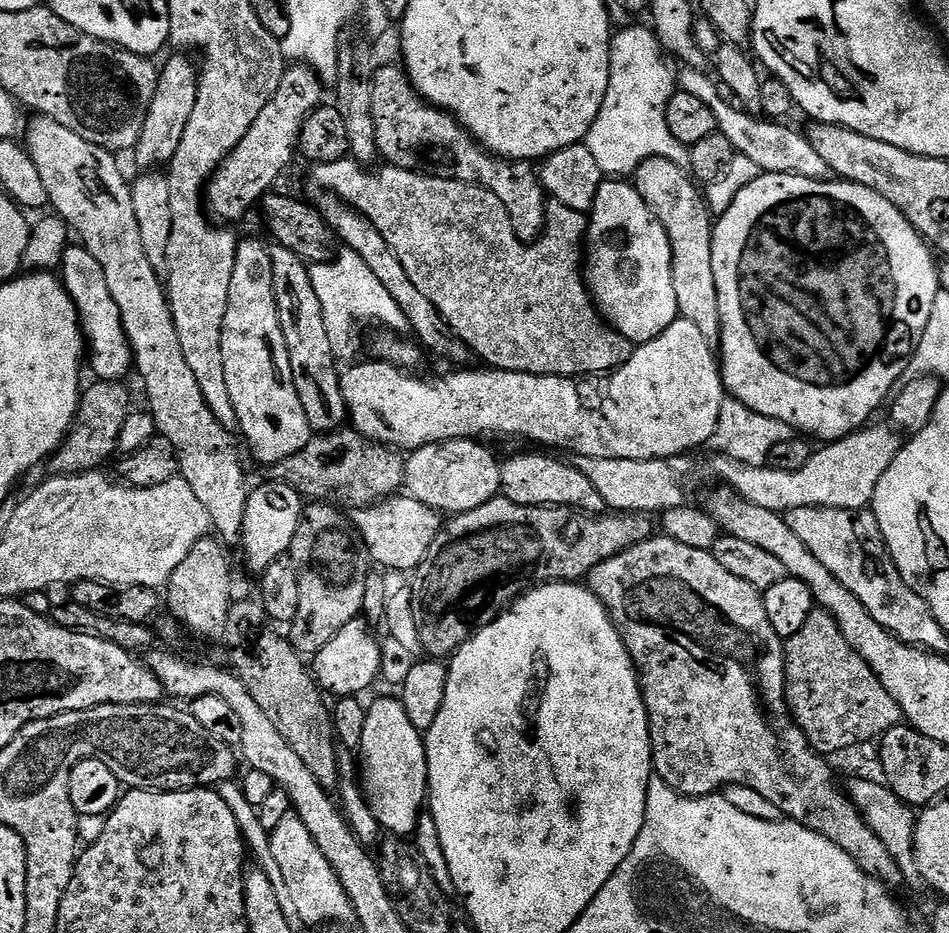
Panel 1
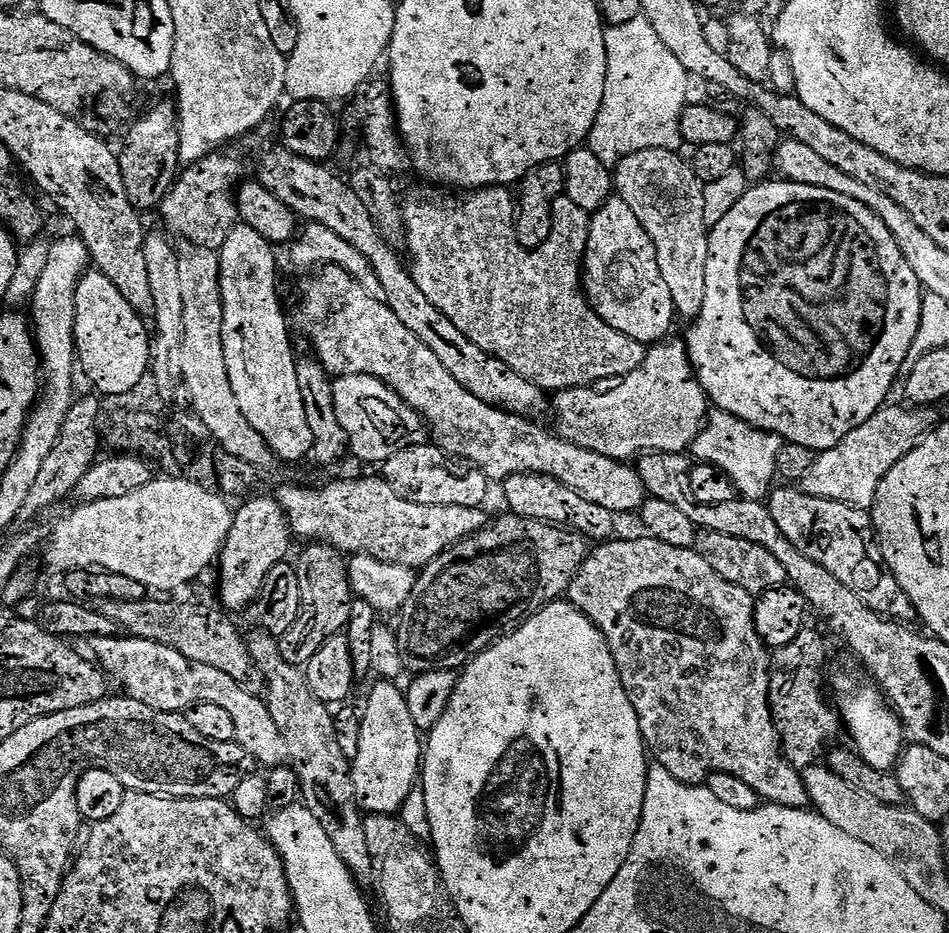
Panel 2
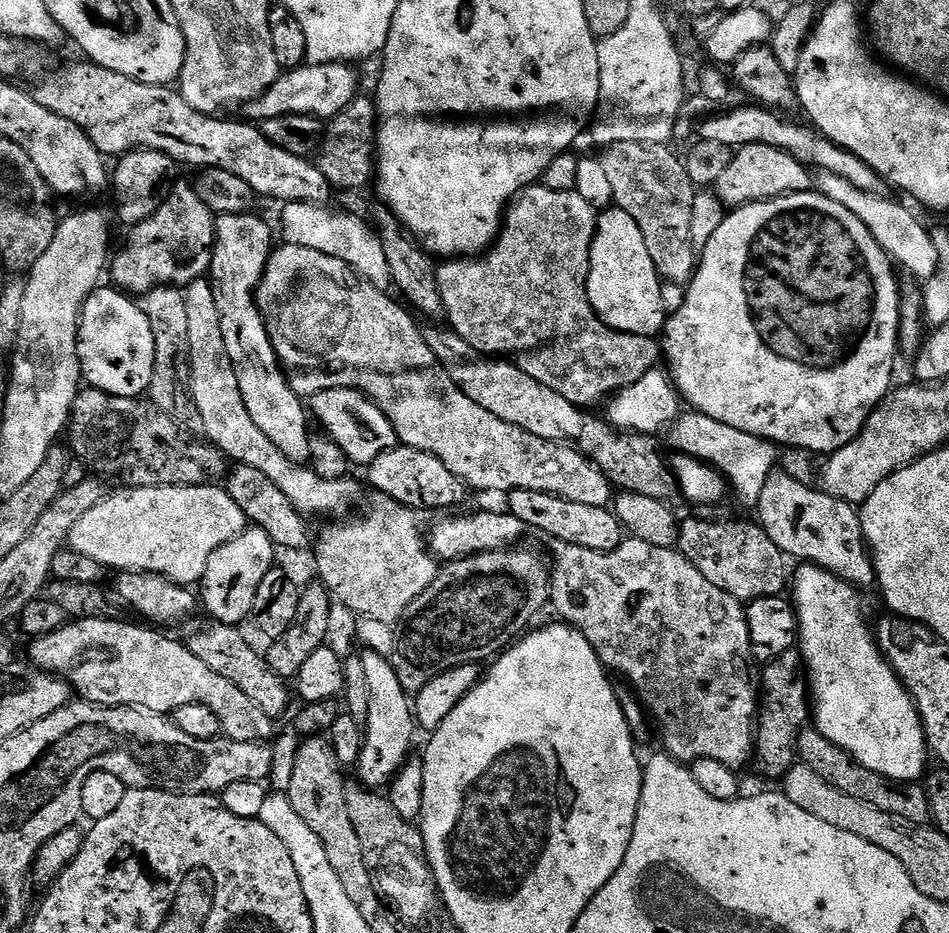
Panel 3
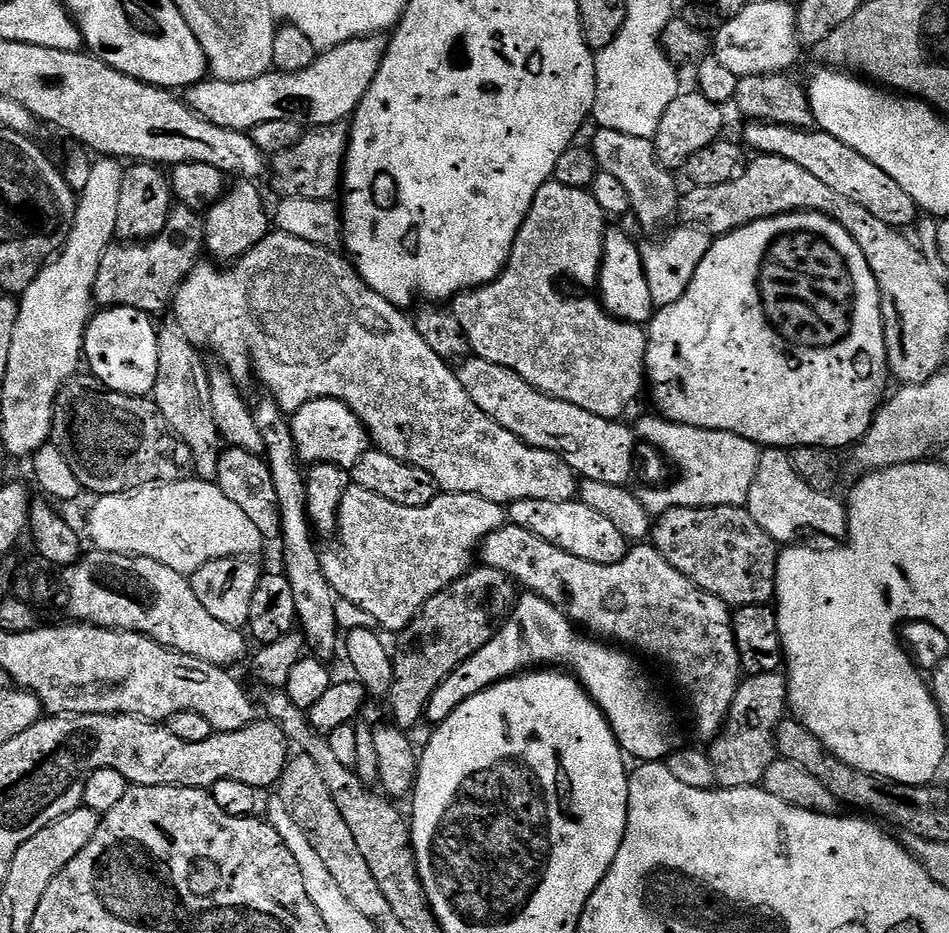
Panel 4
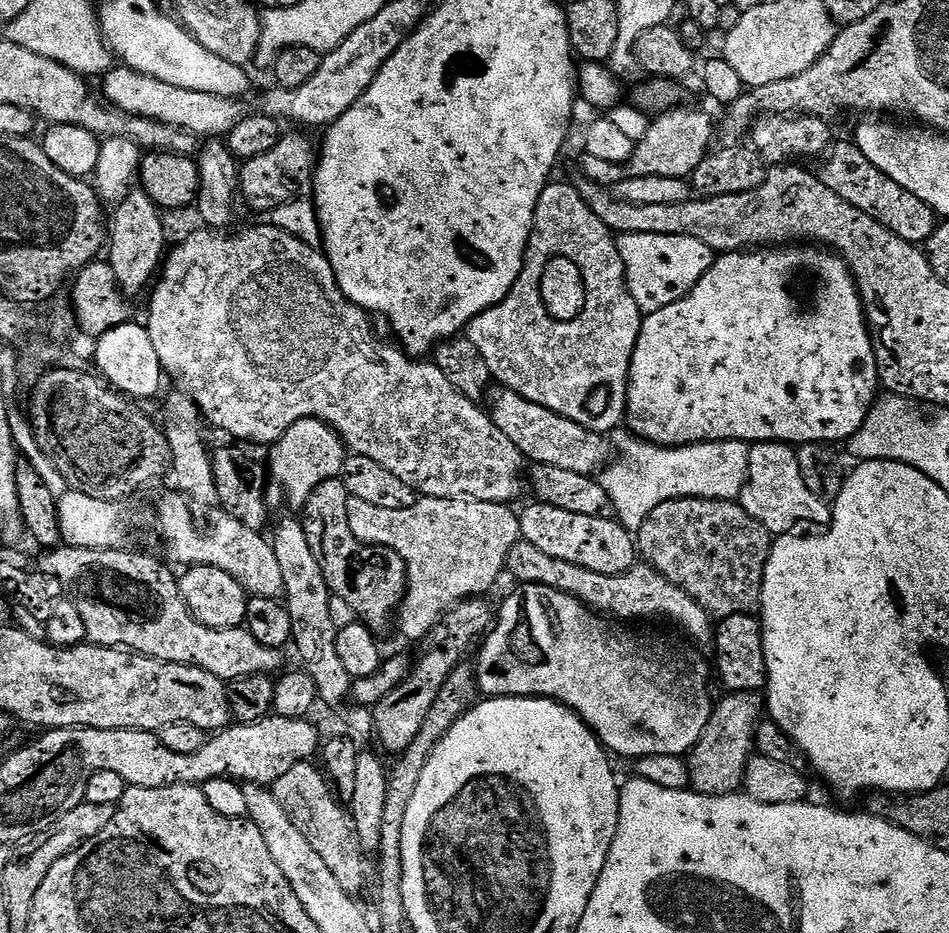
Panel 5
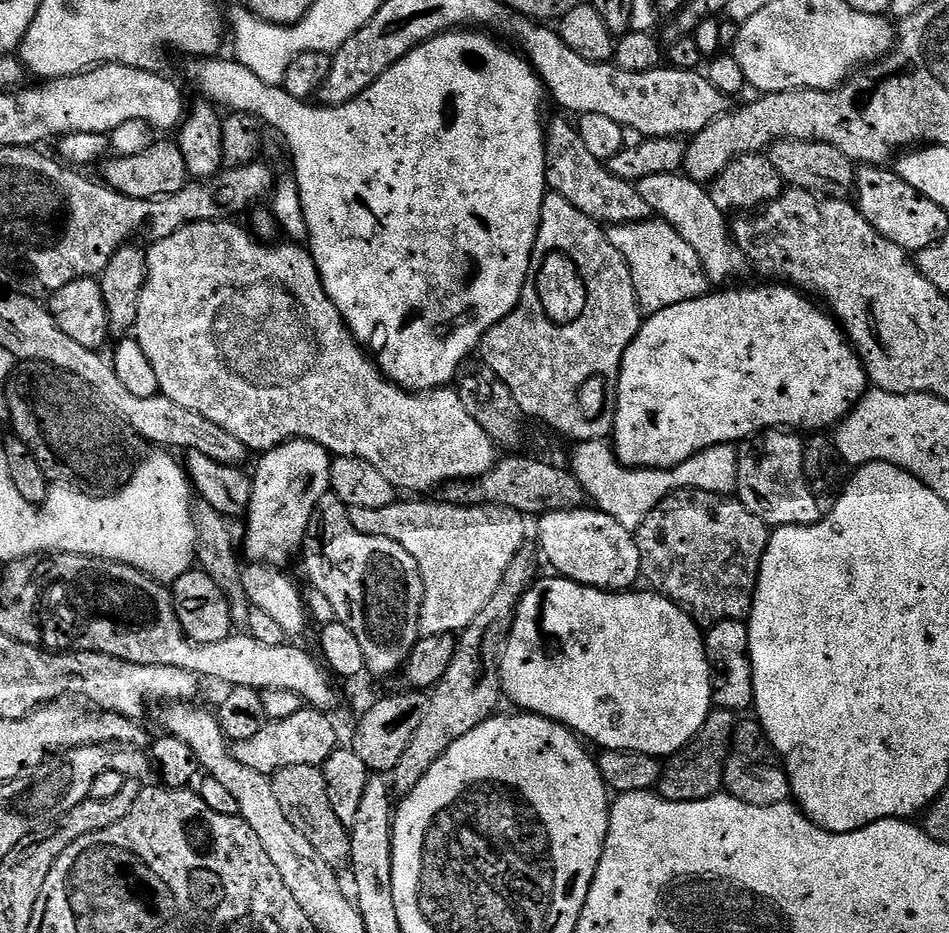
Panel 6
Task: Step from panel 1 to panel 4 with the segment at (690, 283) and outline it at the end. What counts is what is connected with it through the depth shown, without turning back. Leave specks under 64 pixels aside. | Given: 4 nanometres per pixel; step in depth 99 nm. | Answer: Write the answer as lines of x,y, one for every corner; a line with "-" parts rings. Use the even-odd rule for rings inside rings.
596,128
593,131
590,147
599,171
614,174
622,182
622,190
628,195
631,215
644,228
660,228
668,219
675,217
682,195
676,189
676,180
669,169
664,168
656,157
656,146
652,140
634,138
634,134
618,134
618,130

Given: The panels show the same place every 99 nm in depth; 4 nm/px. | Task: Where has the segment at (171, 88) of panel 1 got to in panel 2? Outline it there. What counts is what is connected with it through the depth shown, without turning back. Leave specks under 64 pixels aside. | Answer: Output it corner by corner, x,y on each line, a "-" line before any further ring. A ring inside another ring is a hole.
172,102
156,104
140,121
138,120
127,129
129,132
124,140
124,149
119,149
118,152
122,182
126,182
126,194
137,210
156,210
182,171
177,105

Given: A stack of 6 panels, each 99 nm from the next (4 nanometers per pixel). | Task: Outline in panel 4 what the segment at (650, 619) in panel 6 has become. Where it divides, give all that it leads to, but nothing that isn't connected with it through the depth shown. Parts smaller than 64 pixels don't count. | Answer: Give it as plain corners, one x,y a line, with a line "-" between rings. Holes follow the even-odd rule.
521,595
494,638
490,638
478,654
466,658
466,662
462,662
462,666
453,670
434,690
428,703
427,723
435,726
446,722
459,704
512,676
533,670
567,670
580,681
588,691
588,697
602,710
620,748
631,759
633,756
633,761
660,762
671,756
678,748
672,737
676,728
672,725
667,706
656,697
647,674
640,669
641,661
619,647
579,634
584,635
568,617
546,602
546,598

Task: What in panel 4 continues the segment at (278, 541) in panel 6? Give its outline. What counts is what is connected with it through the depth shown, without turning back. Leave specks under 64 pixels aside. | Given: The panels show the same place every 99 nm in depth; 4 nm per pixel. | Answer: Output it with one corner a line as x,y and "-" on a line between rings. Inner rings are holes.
311,400
291,413
296,453
305,465
333,464
351,469
370,450
370,437
361,420
341,400

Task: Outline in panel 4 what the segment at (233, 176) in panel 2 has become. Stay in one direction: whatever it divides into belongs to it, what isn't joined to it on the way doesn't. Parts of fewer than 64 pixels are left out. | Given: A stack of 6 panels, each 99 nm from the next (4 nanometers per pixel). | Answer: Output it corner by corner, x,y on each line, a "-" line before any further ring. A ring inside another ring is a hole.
183,206
173,207
170,218
159,236
147,242
114,242
102,254
98,278
94,278
92,294
101,309
133,308
157,314
169,307
180,283
205,255
204,221
201,213

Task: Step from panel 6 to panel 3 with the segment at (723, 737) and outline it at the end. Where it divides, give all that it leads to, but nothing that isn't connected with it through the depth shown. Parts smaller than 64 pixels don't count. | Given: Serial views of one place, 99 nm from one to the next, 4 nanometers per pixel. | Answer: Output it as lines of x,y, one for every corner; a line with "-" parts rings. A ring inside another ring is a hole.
799,651
783,652
762,668
762,703
756,725
754,765
764,776
779,781
797,763
796,747
800,731
810,720
810,685
806,665

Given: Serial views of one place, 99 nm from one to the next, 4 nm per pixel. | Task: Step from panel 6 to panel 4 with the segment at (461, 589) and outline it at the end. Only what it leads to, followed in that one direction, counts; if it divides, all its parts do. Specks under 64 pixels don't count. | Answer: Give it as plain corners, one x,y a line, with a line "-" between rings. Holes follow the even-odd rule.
353,484
346,490
346,494
340,497
340,519
338,521
338,537
340,536
340,549
337,552
321,551
320,561
322,570
330,582
330,586
336,591
337,597
356,608
361,608
372,620
381,624
381,629
389,628
392,634
399,634
405,626
424,608
424,603
434,594
441,592
443,588
449,588
455,580
462,578
473,567
474,557
478,549
494,530
504,527
506,523
506,508
503,504
495,504
486,498
478,498
478,494
458,494
457,492
446,492
437,494
426,506
398,506
394,502
386,502
386,498
378,498
378,494
370,490
362,490
362,486

